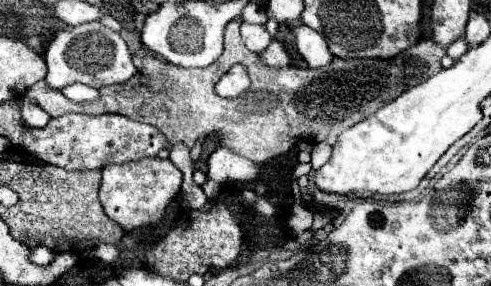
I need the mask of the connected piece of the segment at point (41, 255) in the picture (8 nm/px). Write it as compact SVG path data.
M40 246L40 248L34 248L32 250L32 262L36 262L36 264L50 264L52 260L54 260L54 252L50 250L50 248L44 248L44 246Z

